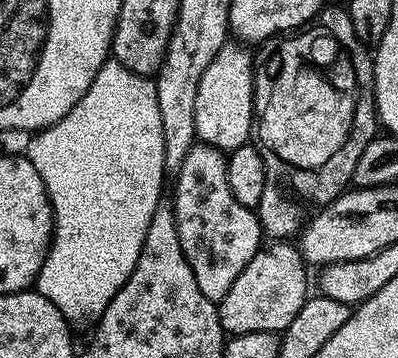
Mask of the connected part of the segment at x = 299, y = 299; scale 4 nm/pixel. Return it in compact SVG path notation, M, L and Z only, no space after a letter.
M277 240L269 245L258 250L251 264L247 264L247 268L239 272L239 280L231 284L231 292L227 292L227 296L223 296L219 303L221 326L226 335L283 332L291 324L291 320L295 320L306 298L310 297L309 278L305 275L307 263L302 258L300 249L285 240Z

